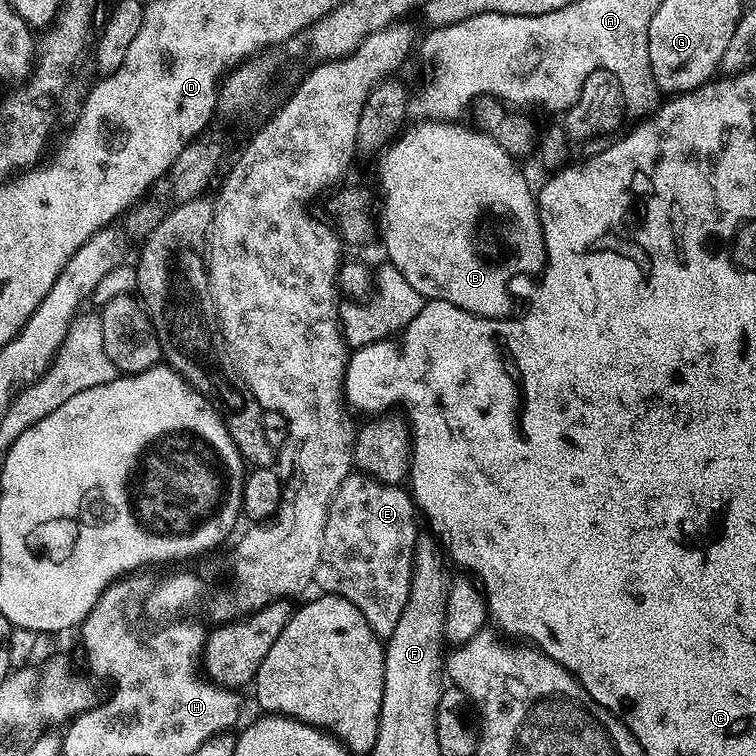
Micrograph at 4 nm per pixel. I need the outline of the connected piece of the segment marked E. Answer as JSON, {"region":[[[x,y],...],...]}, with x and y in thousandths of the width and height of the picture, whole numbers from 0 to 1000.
{"region":[[[462,627],[456,631],[434,667],[426,733],[415,769],[425,784],[468,796],[468,802],[479,807],[479,817],[484,817],[487,827],[504,844],[512,844],[521,828],[526,828],[526,817],[532,817],[532,807],[542,786],[545,738],[550,734],[553,673],[544,655],[532,647],[529,640],[508,640],[485,627]]]}

